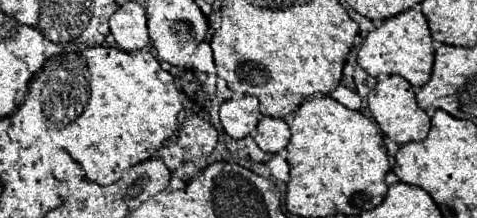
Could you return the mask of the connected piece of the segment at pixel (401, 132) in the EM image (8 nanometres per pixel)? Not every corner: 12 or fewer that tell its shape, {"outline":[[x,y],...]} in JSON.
{"outline":[[401,76],[367,94],[379,130],[397,144],[423,140],[429,120]]}

